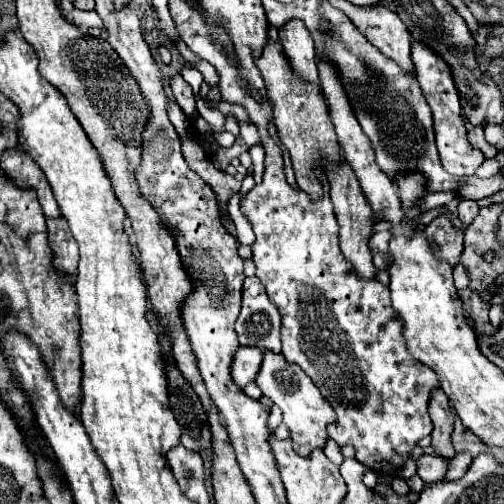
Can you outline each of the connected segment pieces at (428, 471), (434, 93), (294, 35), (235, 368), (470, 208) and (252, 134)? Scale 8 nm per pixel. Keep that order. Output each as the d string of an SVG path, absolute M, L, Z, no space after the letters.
M420 456L416 460L418 466L418 476L426 482L426 484L434 484L440 482L448 470L448 460L440 458L440 456Z
M420 42L412 44L412 62L416 68L416 78L434 114L434 132L436 132L436 148L440 152L440 162L444 164L444 170L452 176L472 176L478 170L478 166L484 162L484 154L472 148L472 144L466 138L466 128L464 128L466 122L462 116L456 86L452 84L452 72L448 72L448 66L438 58L440 56L436 56L434 52L428 52L424 44Z
M288 20L284 28L278 30L278 40L284 46L284 52L294 68L294 74L320 84L318 68L316 68L316 48L312 44L312 36L300 20Z
M240 346L232 360L232 378L244 388L248 382L256 380L256 374L262 364L262 350L256 346Z
M464 200L458 204L458 218L464 226L468 226L478 216L478 204L474 200Z
M242 124L242 138L244 138L244 142L246 142L248 148L252 148L256 144L260 146L260 134L258 134L258 130L256 130L254 124Z

